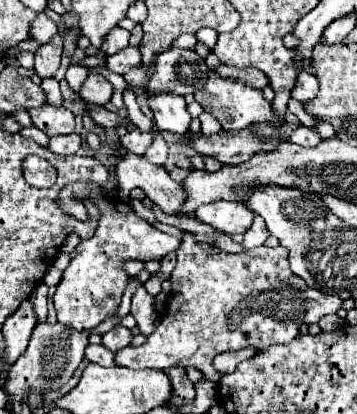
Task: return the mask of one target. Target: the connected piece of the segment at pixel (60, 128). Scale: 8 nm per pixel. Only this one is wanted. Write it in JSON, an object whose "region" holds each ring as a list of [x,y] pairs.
{"region":[[[43,104],[39,108],[29,108],[27,112],[33,120],[33,126],[43,130],[49,138],[59,134],[71,134],[75,128],[75,118],[65,106]]]}

